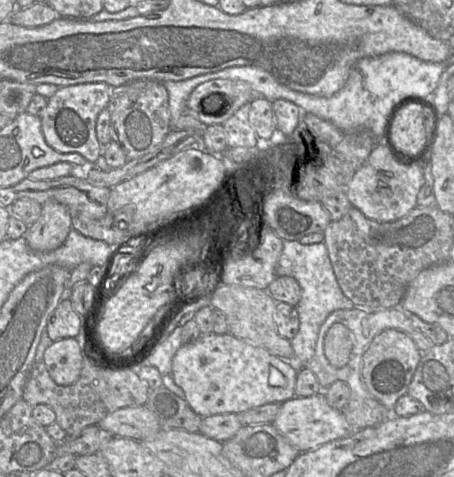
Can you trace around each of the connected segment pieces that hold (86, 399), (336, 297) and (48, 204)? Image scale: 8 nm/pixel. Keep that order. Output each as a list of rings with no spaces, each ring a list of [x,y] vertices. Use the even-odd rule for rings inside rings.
[[[43,361],[34,362],[23,389],[22,398],[32,407],[38,404],[50,406],[55,415],[56,422],[66,432],[67,436],[77,436],[84,428],[98,423],[109,413],[98,394],[87,384],[87,379],[79,379],[67,386],[56,384]]]
[[[283,240],[283,250],[275,272],[276,277],[293,277],[301,288],[301,297],[296,305],[299,316],[299,329],[296,336],[290,340],[294,354],[291,360],[286,360],[296,370],[300,370],[305,367],[305,363],[315,353],[319,330],[325,319],[335,310],[349,310],[353,309],[355,305],[344,295],[338,284],[324,242],[303,245],[299,241]]]
[[[48,200],[42,205],[38,220],[28,227],[23,236],[31,249],[48,252],[60,247],[71,229],[67,207],[55,200]]]

